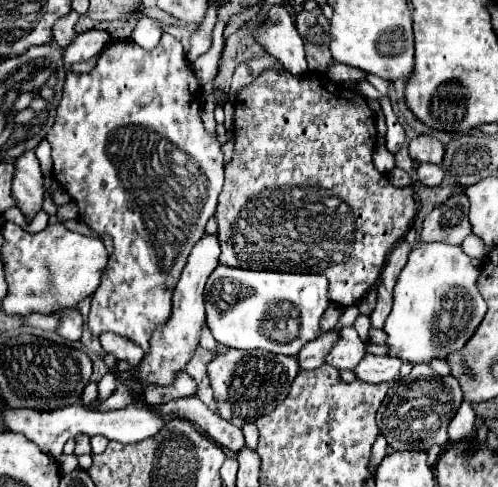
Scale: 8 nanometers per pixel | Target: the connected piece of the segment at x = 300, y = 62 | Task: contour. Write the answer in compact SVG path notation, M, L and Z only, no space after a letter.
M283 6L271 8L269 20L259 32L255 32L255 38L271 56L281 60L287 72L293 76L307 74L303 40L295 28L291 14Z

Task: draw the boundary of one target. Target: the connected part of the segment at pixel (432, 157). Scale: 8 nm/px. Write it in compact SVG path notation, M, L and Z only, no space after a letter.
M417 136L409 144L409 156L411 156L411 160L415 160L419 164L421 162L441 164L443 152L445 152L445 146L433 136Z

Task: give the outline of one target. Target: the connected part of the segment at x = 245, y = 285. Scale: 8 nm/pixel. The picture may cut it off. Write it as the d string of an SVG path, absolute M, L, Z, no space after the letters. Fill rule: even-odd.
M217 266L205 286L207 324L217 342L239 350L267 350L297 356L303 344L321 336L323 312L331 306L323 274L291 274Z

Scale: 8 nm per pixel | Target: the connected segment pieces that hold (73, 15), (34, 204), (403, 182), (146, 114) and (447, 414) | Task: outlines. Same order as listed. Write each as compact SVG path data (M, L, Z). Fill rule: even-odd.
M73 10L73 12L69 12L69 16L63 16L63 20L55 22L53 38L55 38L55 42L61 48L65 48L75 38L75 24L77 24L77 20L79 20L79 14Z
M27 150L15 162L13 190L11 190L17 208L21 210L25 220L33 220L37 212L41 212L43 192L45 190L43 190L43 174L39 168L39 160L35 156L35 150Z
M401 168L391 170L391 172L389 172L389 178L391 178L391 184L395 184L397 188L407 188L407 186L413 184L411 176L409 176L405 170L401 170Z
M163 34L161 42L153 50L145 50L145 48L137 46L135 42L113 42L101 52L97 66L89 74L77 74L71 70L67 72L67 80L65 80L65 88L63 88L63 100L59 102L55 124L53 124L51 132L47 134L47 140L53 148L53 174L55 174L57 182L77 202L81 220L85 224L89 220L89 228L93 232L109 234L113 238L113 246L115 246L113 254L111 254L111 262L107 264L107 268L103 272L99 290L91 298L91 310L89 310L87 326L89 326L91 334L95 334L95 336L101 336L103 332L121 334L121 336L133 340L135 344L139 344L143 348L143 352L147 352L147 348L149 348L151 332L155 332L155 328L163 326L165 320L171 318L171 296L173 296L175 284L179 282L179 276L181 276L181 270L183 270L185 260L189 256L189 250L199 240L199 236L203 236L207 220L215 214L217 196L219 196L221 186L223 186L221 144L215 138L211 138L203 128L203 120L199 114L201 104L195 96L195 90L199 90L199 82L197 82L189 62L185 60L185 50L183 50L181 42L177 38L173 38L171 34Z
M425 364L413 366L413 370L391 384L379 412L377 424L381 434L395 450L427 450L433 444L447 442L447 426L463 402L461 386L453 376L425 374Z

